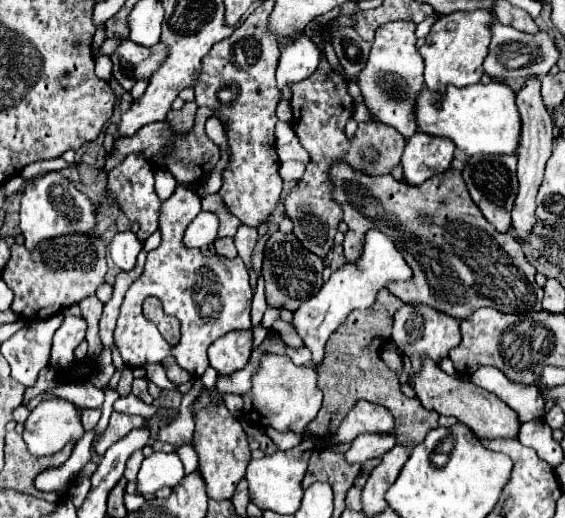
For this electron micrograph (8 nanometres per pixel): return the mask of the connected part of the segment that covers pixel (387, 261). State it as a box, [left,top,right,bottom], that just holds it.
[294,230,410,366]

